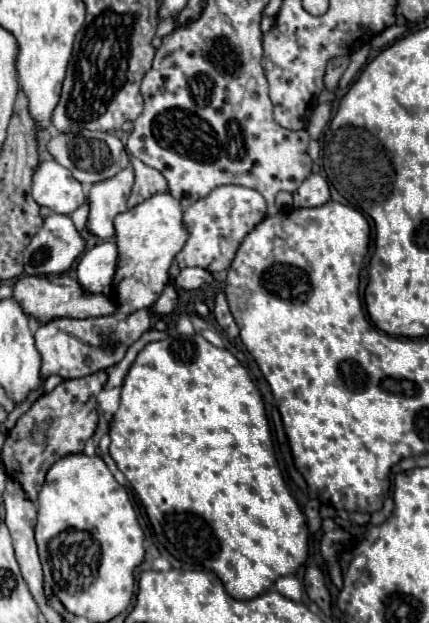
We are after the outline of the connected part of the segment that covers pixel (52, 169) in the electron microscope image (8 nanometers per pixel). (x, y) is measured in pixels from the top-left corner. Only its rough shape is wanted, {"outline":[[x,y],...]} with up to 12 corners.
{"outline":[[54,159],[36,167],[32,197],[60,215],[86,201]]}

